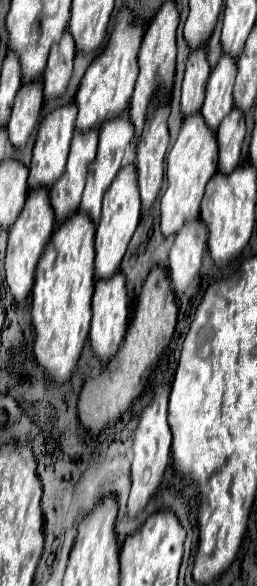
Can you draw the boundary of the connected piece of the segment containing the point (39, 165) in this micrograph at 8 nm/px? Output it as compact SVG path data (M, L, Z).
M74 102L60 106L54 112L50 112L48 116L44 116L44 120L40 122L38 134L36 134L34 150L32 150L32 164L30 164L30 178L28 178L30 188L38 188L38 186L50 188L52 182L62 176L66 158L68 158L70 140L74 134L74 122L76 122L76 104Z

